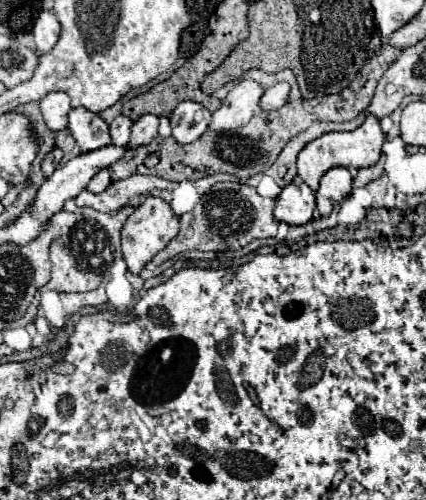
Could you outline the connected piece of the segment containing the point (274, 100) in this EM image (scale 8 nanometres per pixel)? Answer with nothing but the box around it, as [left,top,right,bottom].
[261,82,291,110]

